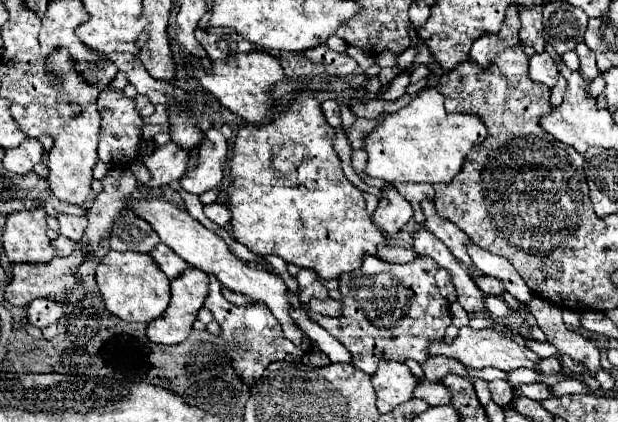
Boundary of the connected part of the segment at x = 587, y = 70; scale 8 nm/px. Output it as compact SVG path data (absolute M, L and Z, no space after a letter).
M581 42L581 44L577 44L575 52L577 52L579 60L581 60L581 68L579 68L581 76L583 76L587 82L589 82L589 80L593 80L593 78L597 78L597 76L599 76L599 70L597 70L597 64L595 64L593 52L591 52L583 42Z

